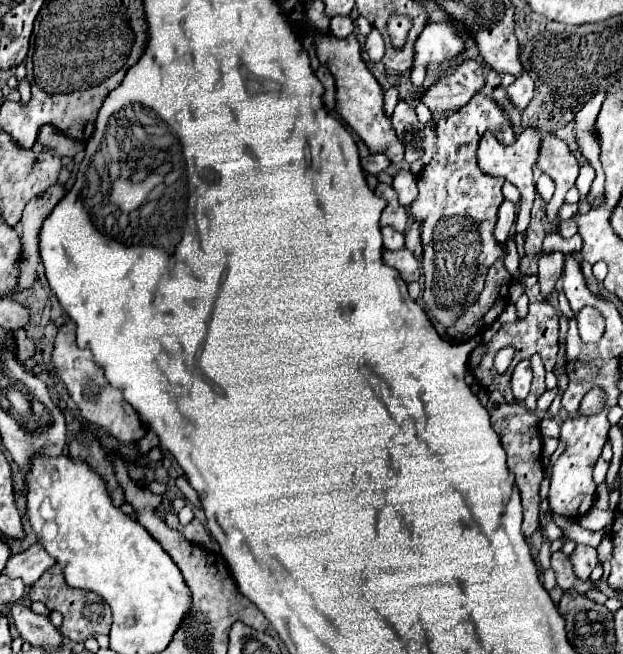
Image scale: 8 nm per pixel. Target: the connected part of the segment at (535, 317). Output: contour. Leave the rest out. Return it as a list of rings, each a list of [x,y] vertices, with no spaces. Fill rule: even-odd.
[[[536,301],[536,303],[530,303],[528,315],[526,315],[526,317],[518,319],[516,323],[504,323],[504,325],[500,327],[500,331],[490,339],[490,343],[480,343],[480,345],[470,353],[470,371],[472,371],[472,375],[474,375],[478,381],[480,381],[480,359],[494,359],[496,353],[498,353],[502,347],[510,345],[508,339],[512,339],[512,347],[515,349],[514,359],[512,359],[506,373],[500,375],[498,387],[496,387],[496,389],[504,393],[504,399],[506,399],[508,403],[512,403],[512,401],[515,400],[512,391],[510,391],[510,371],[514,370],[518,361],[530,359],[534,353],[540,353],[542,359],[544,359],[546,369],[548,369],[548,371],[554,369],[556,353],[558,353],[558,315],[556,315],[554,307],[552,307],[548,301]]]

